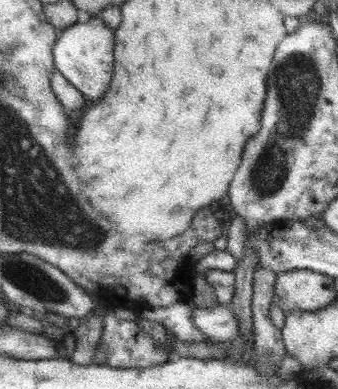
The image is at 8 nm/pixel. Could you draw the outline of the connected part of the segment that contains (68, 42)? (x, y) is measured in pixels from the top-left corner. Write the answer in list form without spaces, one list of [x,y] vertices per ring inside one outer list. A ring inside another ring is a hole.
[[[100,17],[75,23],[59,31],[52,48],[56,69],[86,98],[99,102],[109,90],[114,75],[114,30]]]

